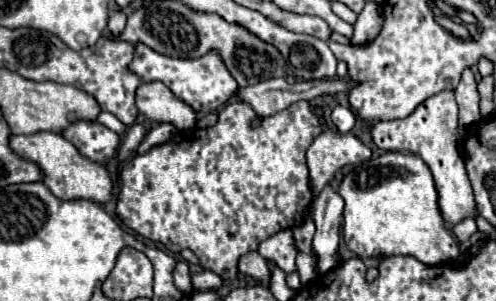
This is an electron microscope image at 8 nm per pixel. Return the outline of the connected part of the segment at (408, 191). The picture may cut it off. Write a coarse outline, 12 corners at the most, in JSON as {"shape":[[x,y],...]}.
{"shape":[[387,152],[339,184],[361,260],[459,258],[429,166]]}

